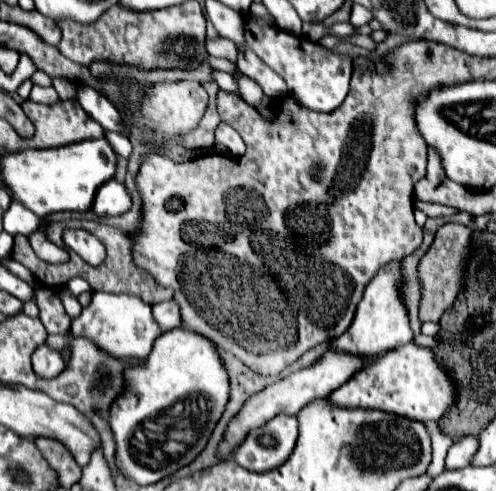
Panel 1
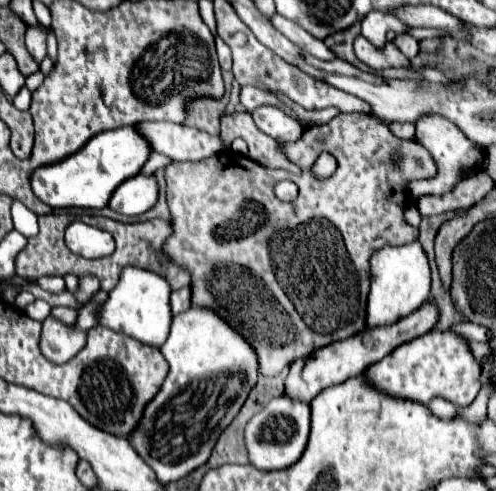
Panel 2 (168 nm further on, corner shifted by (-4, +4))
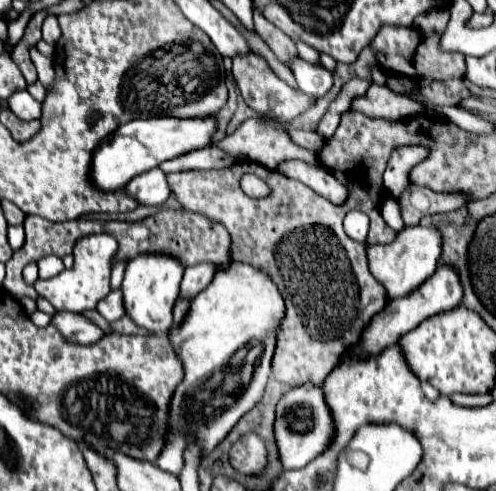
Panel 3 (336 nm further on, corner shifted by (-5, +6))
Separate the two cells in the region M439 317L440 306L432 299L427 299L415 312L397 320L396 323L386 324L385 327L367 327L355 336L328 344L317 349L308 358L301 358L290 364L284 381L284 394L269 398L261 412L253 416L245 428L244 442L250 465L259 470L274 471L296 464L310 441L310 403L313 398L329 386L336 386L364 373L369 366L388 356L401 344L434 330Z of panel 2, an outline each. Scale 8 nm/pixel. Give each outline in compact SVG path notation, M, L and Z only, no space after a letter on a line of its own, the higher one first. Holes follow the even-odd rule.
M427 299L415 312L404 316L404 319L397 320L396 323L386 324L385 327L367 327L363 332L358 332L346 340L333 342L324 348L317 349L308 358L298 359L287 368L286 380L284 381L285 393L293 399L311 403L313 398L316 398L325 388L336 386L349 378L364 373L369 366L388 356L401 344L434 330L439 317L440 306L432 299Z
M285 392L276 398L269 398L261 412L247 423L244 431L244 442L250 465L263 471L290 468L300 460L310 441L310 431L310 403L293 399Z

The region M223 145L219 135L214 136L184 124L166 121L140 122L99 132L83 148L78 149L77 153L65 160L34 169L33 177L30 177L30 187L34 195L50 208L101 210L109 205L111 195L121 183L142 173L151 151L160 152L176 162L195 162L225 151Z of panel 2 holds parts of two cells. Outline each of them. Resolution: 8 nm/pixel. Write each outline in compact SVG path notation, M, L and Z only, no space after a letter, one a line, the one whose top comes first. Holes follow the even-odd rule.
M152 121L137 123L136 128L148 140L152 151L176 162L205 160L225 151L219 135L214 136L184 124Z
M136 125L104 130L65 160L34 169L33 177L30 177L30 187L34 195L50 208L101 210L109 205L111 195L121 183L142 173L151 151L148 140L142 136Z

